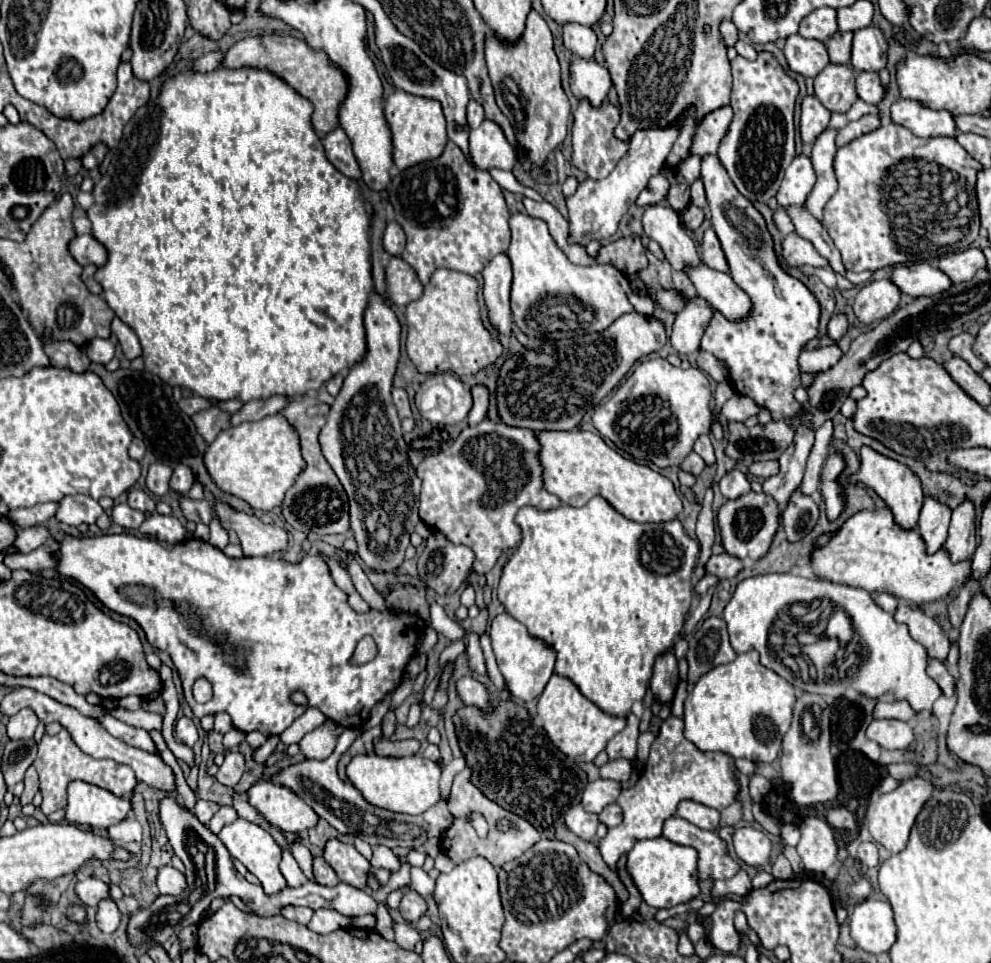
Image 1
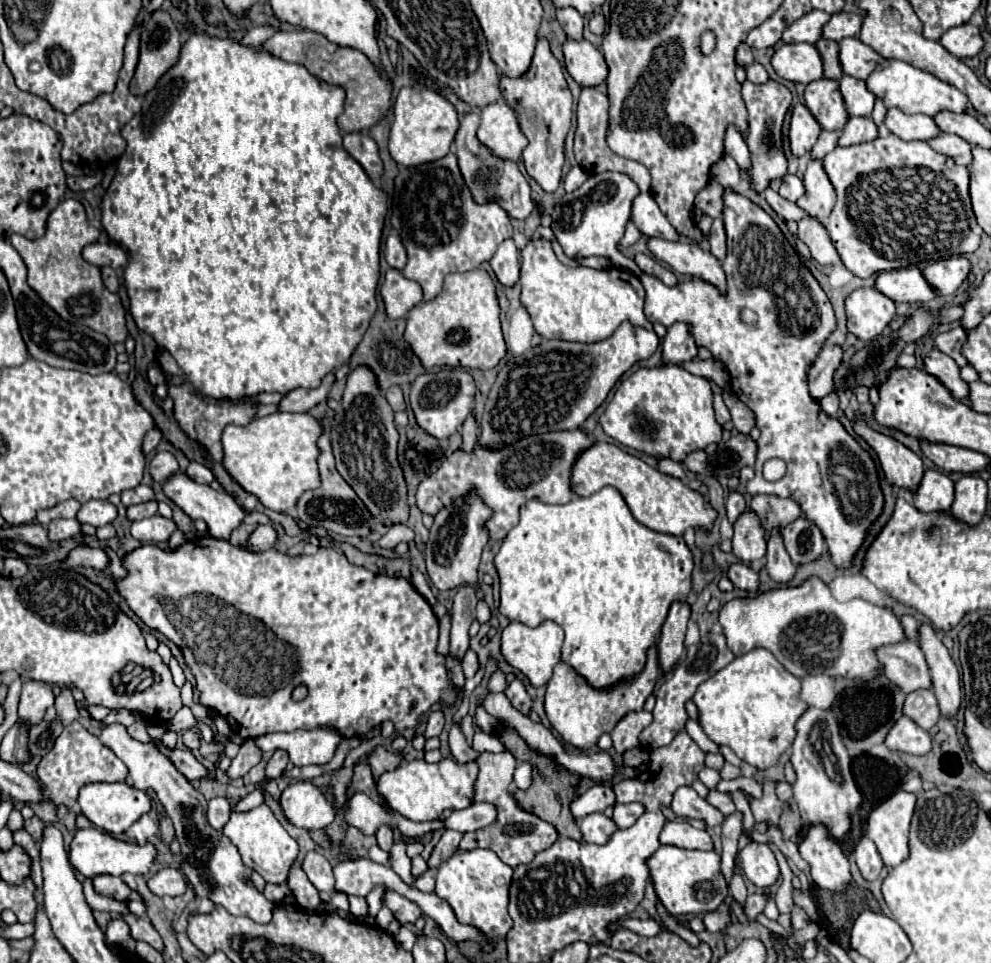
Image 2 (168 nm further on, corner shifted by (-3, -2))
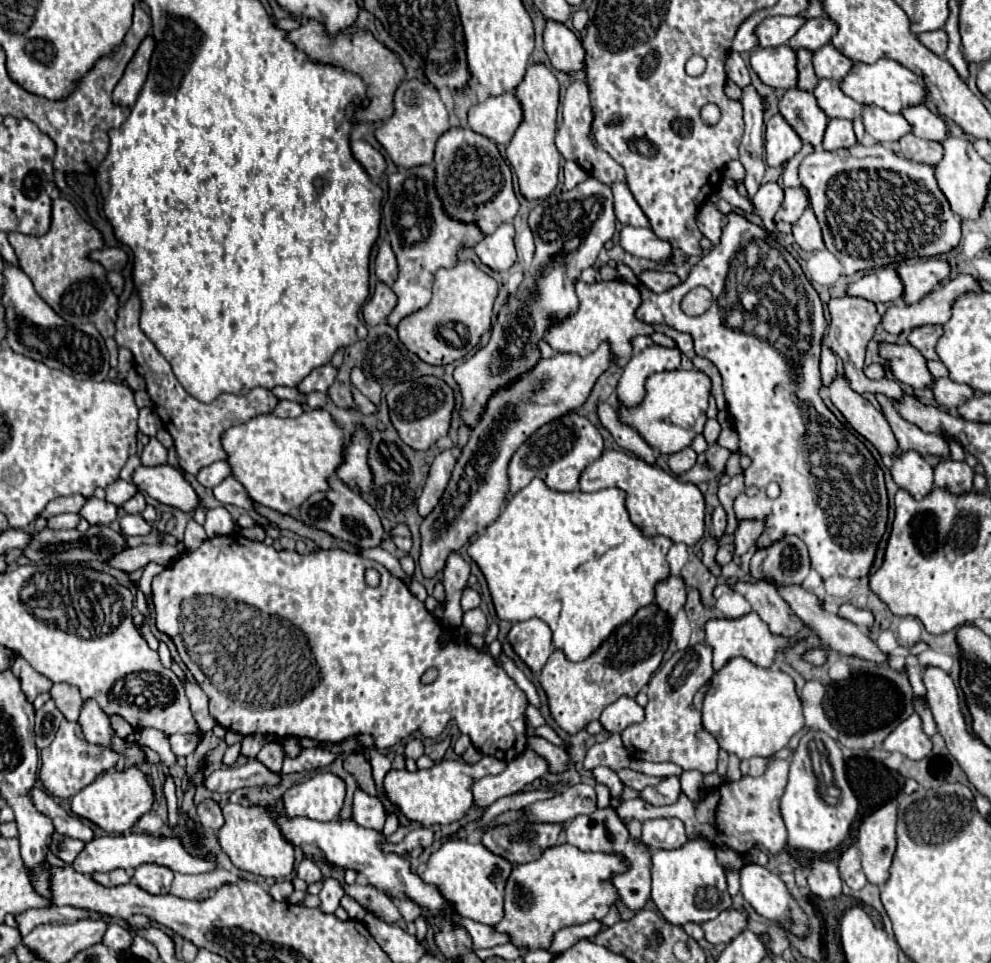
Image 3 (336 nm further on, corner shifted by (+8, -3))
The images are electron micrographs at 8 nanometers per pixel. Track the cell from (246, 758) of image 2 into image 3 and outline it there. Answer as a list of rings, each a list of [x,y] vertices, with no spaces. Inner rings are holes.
[[[262,733],[256,735],[246,735],[242,741],[242,755],[248,759],[254,759],[258,755],[258,751],[268,743],[268,737]]]

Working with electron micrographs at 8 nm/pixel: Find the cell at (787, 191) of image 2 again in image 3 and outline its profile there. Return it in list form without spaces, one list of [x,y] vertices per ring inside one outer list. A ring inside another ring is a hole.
[[[766,183],[758,189],[758,193],[754,195],[752,203],[756,207],[758,217],[762,219],[764,228],[770,233],[776,231],[776,225],[773,222],[774,213],[780,209],[780,203],[784,199],[784,191],[778,183]]]

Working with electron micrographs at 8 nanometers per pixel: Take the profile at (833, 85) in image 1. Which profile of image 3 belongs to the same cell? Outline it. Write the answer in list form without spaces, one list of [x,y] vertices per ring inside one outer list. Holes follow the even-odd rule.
[[[788,89],[778,103],[778,109],[786,123],[804,143],[812,145],[814,149],[820,149],[828,117],[824,115],[824,111],[820,111],[816,99],[812,99],[812,93]]]

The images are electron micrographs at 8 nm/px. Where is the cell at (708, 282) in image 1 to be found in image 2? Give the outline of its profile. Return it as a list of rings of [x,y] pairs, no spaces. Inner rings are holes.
[[[647,238],[647,242],[649,242],[651,254],[657,260],[671,266],[671,270],[679,274],[687,274],[691,278],[699,278],[703,282],[709,282],[721,294],[727,292],[727,276],[721,268],[721,262],[711,252],[687,240],[667,242],[661,238]]]

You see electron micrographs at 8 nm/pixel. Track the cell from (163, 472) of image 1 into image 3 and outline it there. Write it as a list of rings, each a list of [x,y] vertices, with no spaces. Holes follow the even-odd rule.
[[[150,437],[150,443],[142,449],[142,465],[164,465],[166,463],[166,449],[156,437]]]

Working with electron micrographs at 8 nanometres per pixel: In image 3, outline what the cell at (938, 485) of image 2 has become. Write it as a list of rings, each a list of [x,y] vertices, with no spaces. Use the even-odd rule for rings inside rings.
[[[902,451],[902,453],[894,455],[894,465],[892,465],[890,473],[892,473],[896,485],[912,491],[912,495],[916,495],[916,499],[922,499],[924,495],[928,495],[928,491],[934,485],[932,467],[916,451]]]

